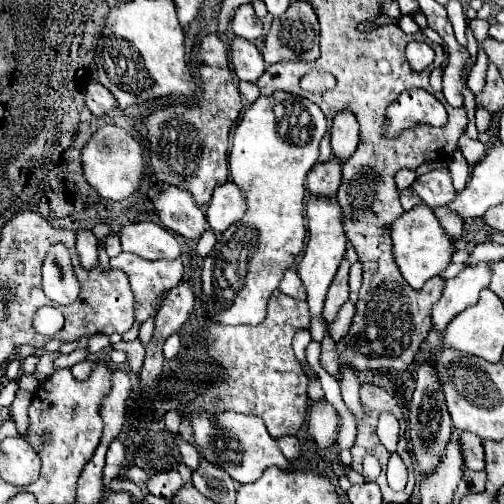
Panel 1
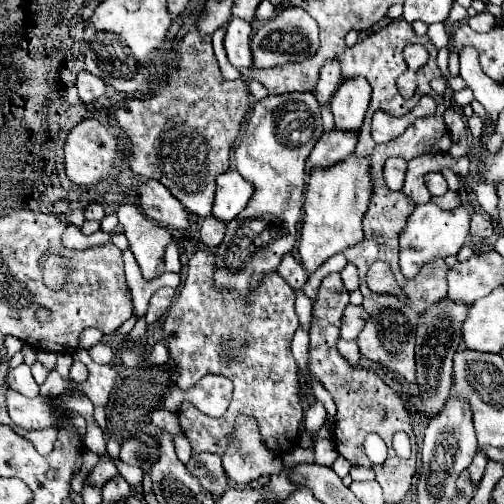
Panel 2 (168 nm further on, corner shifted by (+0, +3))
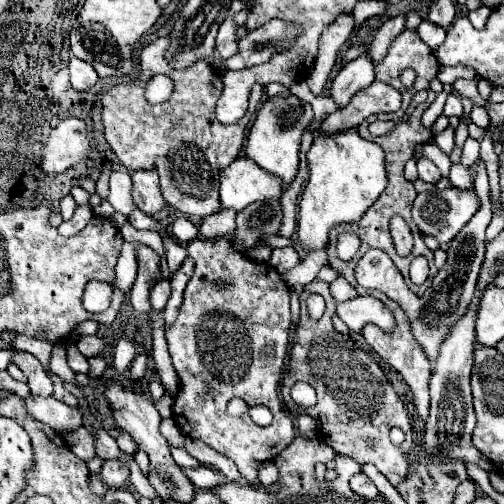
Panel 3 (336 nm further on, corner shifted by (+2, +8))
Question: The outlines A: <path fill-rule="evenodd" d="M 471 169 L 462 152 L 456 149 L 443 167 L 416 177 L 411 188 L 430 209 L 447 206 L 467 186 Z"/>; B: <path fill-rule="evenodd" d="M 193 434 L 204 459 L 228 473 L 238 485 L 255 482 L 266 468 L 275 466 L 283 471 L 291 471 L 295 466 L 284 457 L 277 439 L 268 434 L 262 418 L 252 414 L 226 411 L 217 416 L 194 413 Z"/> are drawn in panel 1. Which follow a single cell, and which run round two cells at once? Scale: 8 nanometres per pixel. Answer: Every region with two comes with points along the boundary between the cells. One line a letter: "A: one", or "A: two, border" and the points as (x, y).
A: two, border (445, 162), (453, 188), (457, 192)
B: one

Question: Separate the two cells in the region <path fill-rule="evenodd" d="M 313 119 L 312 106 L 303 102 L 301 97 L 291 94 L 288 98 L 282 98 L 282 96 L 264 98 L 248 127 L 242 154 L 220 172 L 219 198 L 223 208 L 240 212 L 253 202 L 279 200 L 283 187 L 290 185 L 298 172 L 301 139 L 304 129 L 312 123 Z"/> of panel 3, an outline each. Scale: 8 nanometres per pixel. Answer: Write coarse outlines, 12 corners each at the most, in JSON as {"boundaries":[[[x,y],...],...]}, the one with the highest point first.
{"boundaries":[[[266,97],[242,154],[290,185],[312,106]],[[245,154],[220,172],[223,208],[279,200],[283,179]]]}

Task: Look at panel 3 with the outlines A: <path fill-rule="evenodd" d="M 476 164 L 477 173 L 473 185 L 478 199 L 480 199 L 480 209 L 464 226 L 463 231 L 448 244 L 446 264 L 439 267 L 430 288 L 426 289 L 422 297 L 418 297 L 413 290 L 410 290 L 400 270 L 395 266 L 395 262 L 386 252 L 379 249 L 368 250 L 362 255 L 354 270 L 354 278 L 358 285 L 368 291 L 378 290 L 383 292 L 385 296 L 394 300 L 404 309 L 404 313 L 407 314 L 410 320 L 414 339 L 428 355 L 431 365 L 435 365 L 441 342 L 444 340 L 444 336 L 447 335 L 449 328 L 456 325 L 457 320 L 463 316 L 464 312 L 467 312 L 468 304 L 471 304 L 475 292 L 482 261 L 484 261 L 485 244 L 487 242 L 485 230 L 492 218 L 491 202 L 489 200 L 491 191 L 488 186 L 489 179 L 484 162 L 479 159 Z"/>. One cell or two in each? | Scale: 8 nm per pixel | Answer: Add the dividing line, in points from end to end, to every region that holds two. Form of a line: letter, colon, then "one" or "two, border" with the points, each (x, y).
A: one

